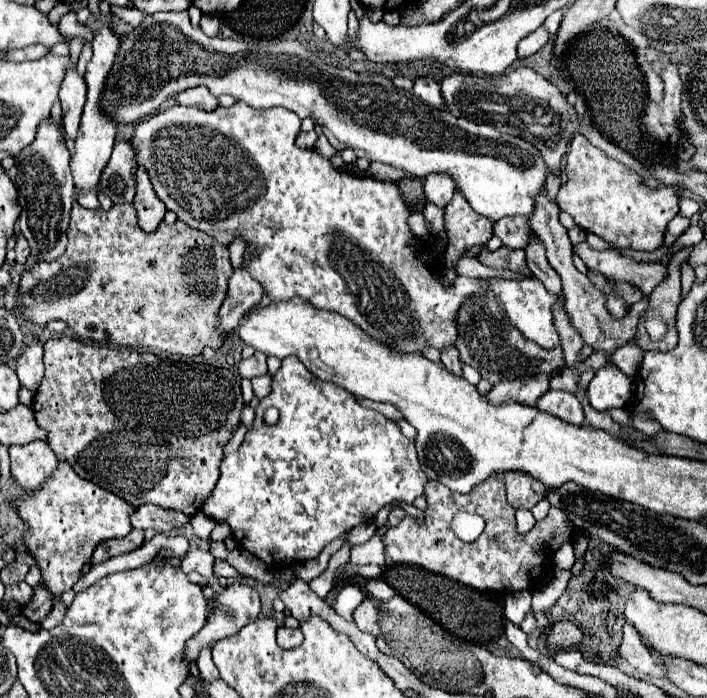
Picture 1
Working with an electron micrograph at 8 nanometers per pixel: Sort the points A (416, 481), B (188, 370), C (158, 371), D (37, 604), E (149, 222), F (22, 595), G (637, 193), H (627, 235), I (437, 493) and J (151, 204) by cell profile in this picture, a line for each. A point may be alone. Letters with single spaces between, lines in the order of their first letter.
A
B C
D
E J
F
G H
I

